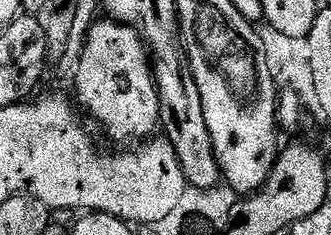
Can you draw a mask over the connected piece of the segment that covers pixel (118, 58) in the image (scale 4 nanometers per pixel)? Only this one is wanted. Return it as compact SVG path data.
M113 20L105 21L95 21L86 34L86 41L81 43L82 55L78 58L78 75L74 78L74 86L78 89L77 101L80 106L82 101L81 109L86 109L116 141L126 142L129 138L149 139L159 129L158 113L162 107L154 83L154 67L149 49L132 27Z

